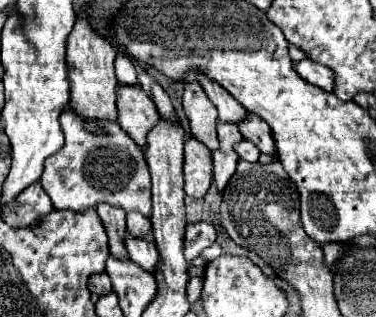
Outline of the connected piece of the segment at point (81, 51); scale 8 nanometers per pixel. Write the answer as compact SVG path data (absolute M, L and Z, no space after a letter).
M79 16L75 22L75 30L67 38L67 66L69 66L69 78L71 78L71 102L69 108L79 118L85 120L85 128L93 134L105 134L105 130L99 126L101 120L117 122L117 78L113 70L117 50L105 40L101 34L97 34L85 16Z

